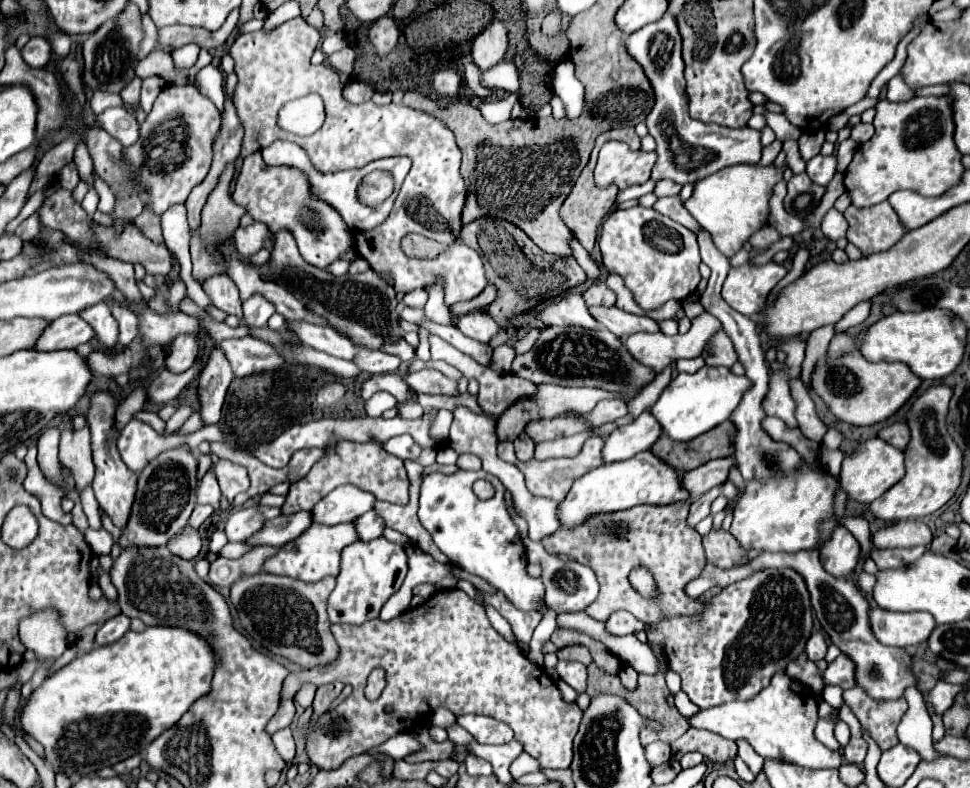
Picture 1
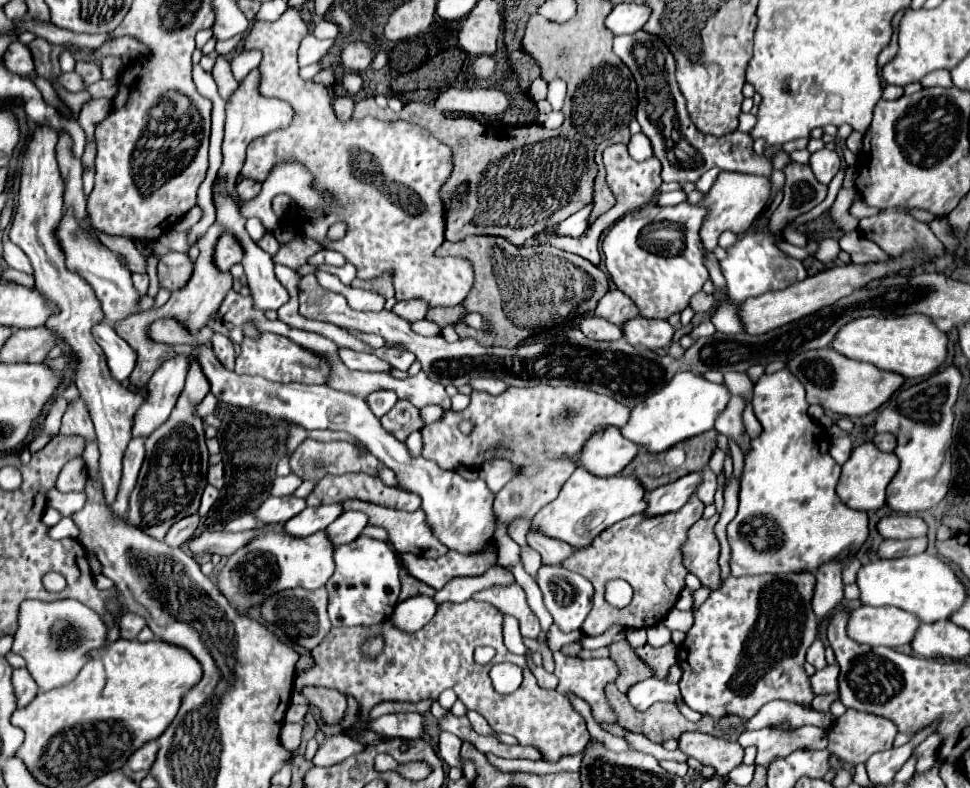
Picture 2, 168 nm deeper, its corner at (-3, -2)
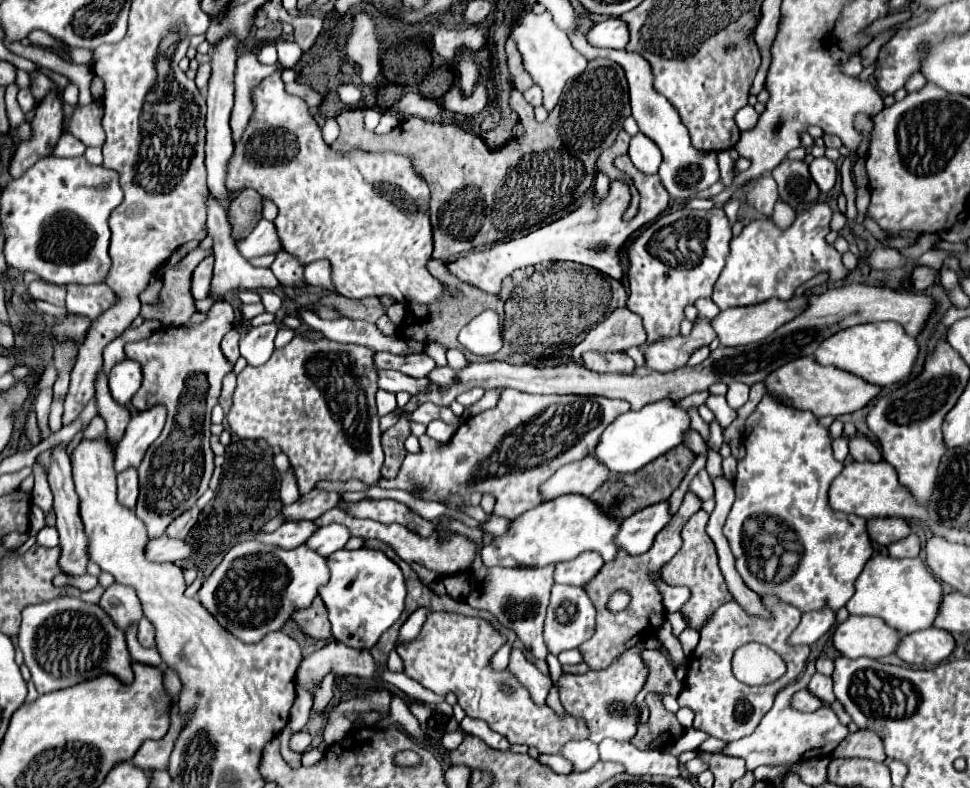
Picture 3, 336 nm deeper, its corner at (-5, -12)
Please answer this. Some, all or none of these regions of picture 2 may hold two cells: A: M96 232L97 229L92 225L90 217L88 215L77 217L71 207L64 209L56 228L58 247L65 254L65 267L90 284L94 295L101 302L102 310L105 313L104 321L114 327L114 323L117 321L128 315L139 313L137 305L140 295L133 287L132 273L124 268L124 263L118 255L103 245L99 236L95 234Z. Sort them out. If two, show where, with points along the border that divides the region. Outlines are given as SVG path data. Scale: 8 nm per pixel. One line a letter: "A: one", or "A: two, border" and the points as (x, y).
A: one

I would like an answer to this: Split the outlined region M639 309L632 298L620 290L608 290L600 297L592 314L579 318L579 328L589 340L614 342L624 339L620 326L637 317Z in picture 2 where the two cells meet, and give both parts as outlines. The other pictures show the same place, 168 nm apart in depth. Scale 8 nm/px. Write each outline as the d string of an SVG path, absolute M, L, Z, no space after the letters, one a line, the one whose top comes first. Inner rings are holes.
M608 290L605 295L600 297L599 302L593 313L598 319L605 319L610 324L621 326L623 323L628 323L639 314L639 309L632 298L620 290Z
M594 314L579 318L579 328L589 340L600 342L614 342L624 339L623 329L608 320L598 319Z

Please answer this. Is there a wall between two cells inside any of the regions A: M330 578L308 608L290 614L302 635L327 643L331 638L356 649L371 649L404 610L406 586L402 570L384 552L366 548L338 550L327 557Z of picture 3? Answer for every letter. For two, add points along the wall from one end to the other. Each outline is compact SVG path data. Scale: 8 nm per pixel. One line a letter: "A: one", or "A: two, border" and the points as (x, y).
A: two, border (317, 595), (326, 608), (331, 633), (334, 636)

